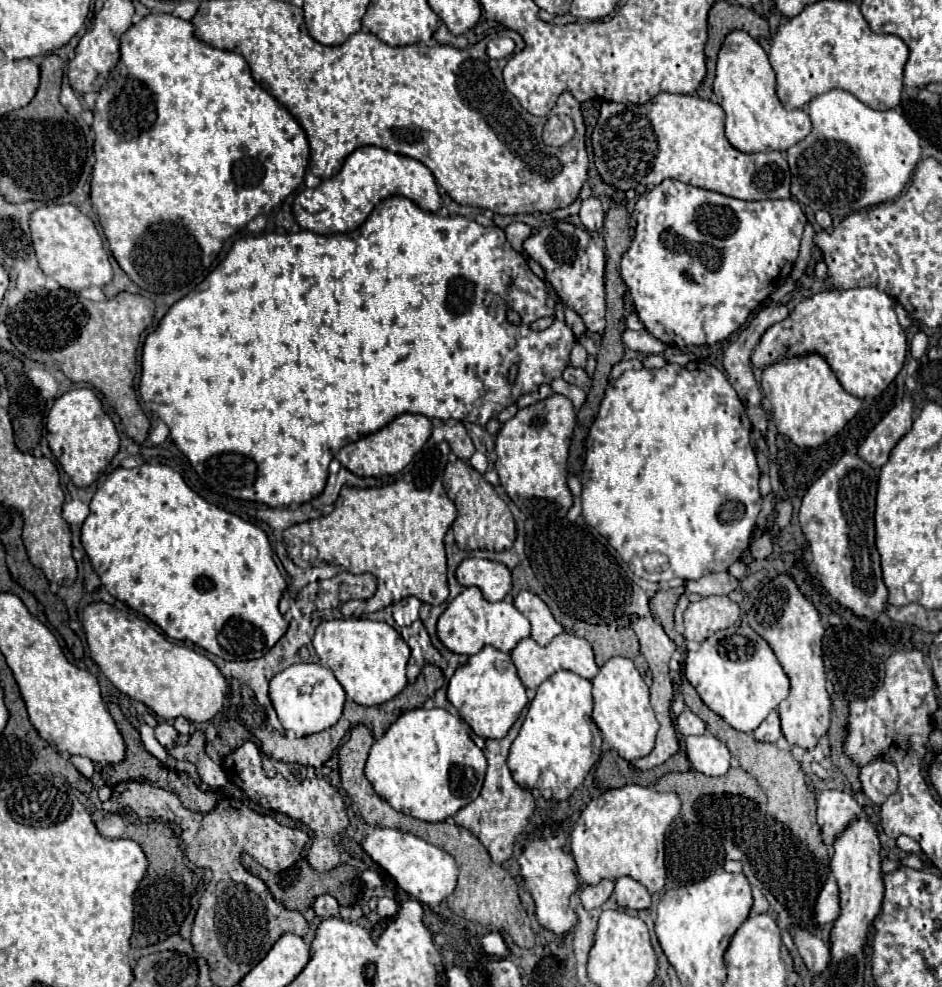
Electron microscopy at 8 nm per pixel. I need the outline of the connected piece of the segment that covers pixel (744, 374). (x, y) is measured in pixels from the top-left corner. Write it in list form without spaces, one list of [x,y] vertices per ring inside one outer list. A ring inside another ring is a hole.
[[[781,305],[777,309],[765,307],[763,311],[759,311],[755,315],[751,325],[739,335],[739,339],[735,343],[729,345],[729,349],[723,355],[723,367],[729,377],[729,383],[733,385],[733,389],[737,391],[739,399],[745,405],[759,405],[759,401],[761,401],[761,391],[759,391],[759,385],[757,385],[757,381],[753,377],[753,369],[751,369],[753,349],[757,347],[761,335],[773,323],[783,321],[787,315],[789,315],[789,311],[785,305]]]

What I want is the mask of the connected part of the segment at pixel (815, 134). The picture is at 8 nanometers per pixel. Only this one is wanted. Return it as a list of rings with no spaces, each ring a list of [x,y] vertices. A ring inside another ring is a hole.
[[[831,89],[809,101],[809,117],[813,123],[811,133],[797,145],[787,149],[787,163],[791,169],[791,193],[793,199],[813,211],[825,209],[833,217],[847,217],[869,205],[895,199],[913,175],[913,169],[921,157],[919,135],[909,127],[905,117],[895,109],[875,111],[861,103],[855,95],[843,89]]]

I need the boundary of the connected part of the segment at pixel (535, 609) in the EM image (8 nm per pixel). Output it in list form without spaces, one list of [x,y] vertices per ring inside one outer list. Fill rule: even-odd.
[[[521,591],[515,597],[515,607],[529,619],[531,623],[531,637],[539,645],[547,645],[555,635],[563,631],[563,627],[555,621],[551,609],[531,591]]]

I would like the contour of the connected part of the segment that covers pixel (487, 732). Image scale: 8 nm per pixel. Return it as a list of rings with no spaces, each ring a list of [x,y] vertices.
[[[485,645],[477,655],[471,655],[469,661],[455,671],[447,687],[447,699],[481,739],[503,739],[529,703],[511,655],[491,645]]]

